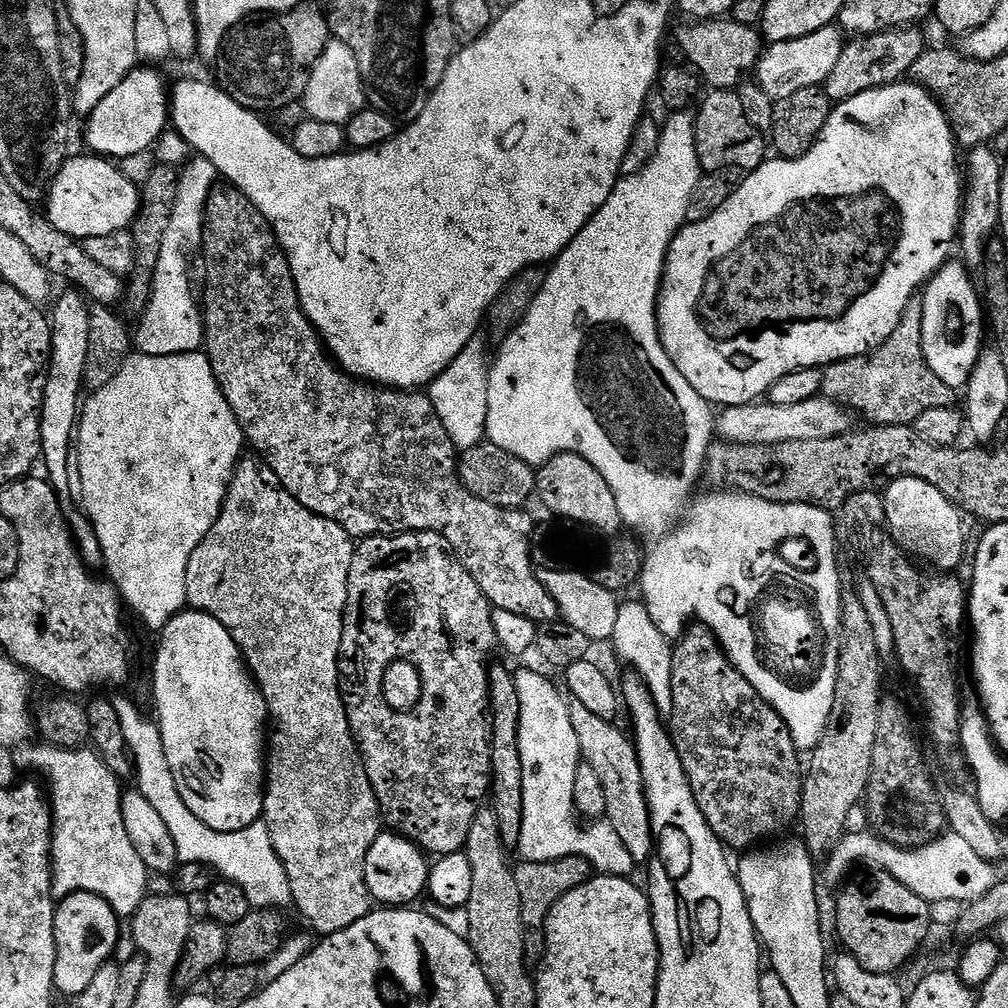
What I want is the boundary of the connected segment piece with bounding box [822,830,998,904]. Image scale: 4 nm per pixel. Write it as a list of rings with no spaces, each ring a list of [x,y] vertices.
[[[852,830],[837,842],[836,848],[826,857],[828,865],[825,868],[823,865],[823,879],[825,876],[830,883],[839,885],[857,866],[871,866],[873,869],[889,872],[891,876],[898,878],[898,882],[902,882],[902,886],[914,890],[914,894],[918,894],[929,904],[947,899],[971,902],[992,891],[998,883],[998,875],[992,869],[995,868],[993,861],[983,860],[964,839],[958,838],[958,834],[950,830],[921,848],[899,848],[884,837],[868,832]]]

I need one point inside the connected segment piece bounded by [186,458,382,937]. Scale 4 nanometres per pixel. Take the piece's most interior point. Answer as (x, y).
(275, 574)

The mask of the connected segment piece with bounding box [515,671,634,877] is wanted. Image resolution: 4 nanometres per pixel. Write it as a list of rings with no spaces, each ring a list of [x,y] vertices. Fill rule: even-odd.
[[[517,671],[515,678],[518,702],[522,702],[520,749],[524,813],[519,855],[534,862],[581,856],[592,863],[597,873],[627,877],[634,865],[630,850],[622,846],[622,838],[618,838],[614,826],[601,818],[589,823],[589,828],[580,828],[581,821],[574,806],[574,778],[582,757],[578,734],[574,734],[574,726],[570,726],[569,701],[563,700],[559,690],[540,672]]]

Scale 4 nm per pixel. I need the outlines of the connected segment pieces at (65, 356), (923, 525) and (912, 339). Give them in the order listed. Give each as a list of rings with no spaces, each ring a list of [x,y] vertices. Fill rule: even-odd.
[[[68,288],[60,298],[59,296],[53,303],[54,312],[50,314],[50,323],[52,325],[52,344],[51,344],[51,362],[48,365],[48,376],[46,390],[43,392],[43,409],[40,411],[40,449],[42,466],[46,468],[46,479],[55,490],[56,497],[60,500],[60,506],[64,516],[68,520],[68,526],[72,532],[76,548],[79,550],[81,558],[90,568],[99,567],[104,561],[101,542],[98,540],[97,531],[94,530],[92,520],[87,513],[84,513],[79,507],[74,508],[72,491],[70,490],[69,466],[72,463],[72,451],[74,448],[74,435],[79,423],[80,405],[82,402],[81,390],[85,385],[85,368],[88,365],[89,346],[90,346],[90,320],[89,314],[91,307],[85,298],[85,295],[76,288]]]
[[[898,478],[883,489],[882,495],[888,531],[905,553],[921,556],[924,560],[936,560],[941,573],[955,573],[956,567],[964,560],[965,517],[961,509],[942,494],[938,486],[922,482],[922,478]]]
[[[923,295],[910,298],[894,334],[872,352],[839,360],[823,369],[823,395],[836,400],[845,408],[865,416],[865,421],[876,426],[885,424],[915,425],[918,414],[931,408],[950,408],[957,403],[957,389],[946,386],[926,362],[922,346]],[[957,396],[957,400],[956,400]],[[856,411],[856,412],[855,412]]]

